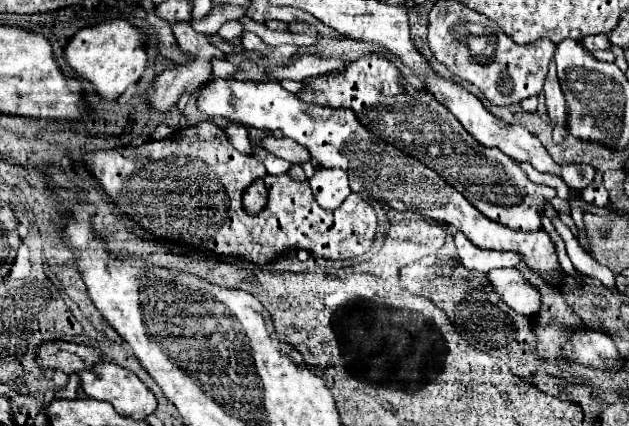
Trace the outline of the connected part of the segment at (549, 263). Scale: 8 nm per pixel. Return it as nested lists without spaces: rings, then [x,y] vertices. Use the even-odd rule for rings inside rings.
[[[210,79],[198,93],[196,107],[200,113],[210,117],[224,117],[232,123],[244,127],[256,127],[266,131],[282,131],[286,137],[308,147],[310,155],[318,159],[324,169],[318,169],[310,179],[316,201],[324,209],[336,209],[354,191],[366,199],[382,201],[396,211],[414,211],[438,223],[456,227],[480,249],[496,251],[516,251],[524,257],[524,263],[538,273],[546,283],[562,283],[564,271],[558,263],[556,245],[550,235],[540,231],[512,231],[498,221],[482,215],[468,199],[464,199],[452,185],[448,185],[436,171],[424,163],[412,159],[410,155],[394,149],[388,143],[380,143],[376,135],[370,135],[348,109],[328,109],[328,107],[308,107],[300,103],[294,93],[282,89],[276,81],[240,81],[240,79]],[[340,167],[340,169],[326,169]],[[350,177],[350,187],[348,187]]]

